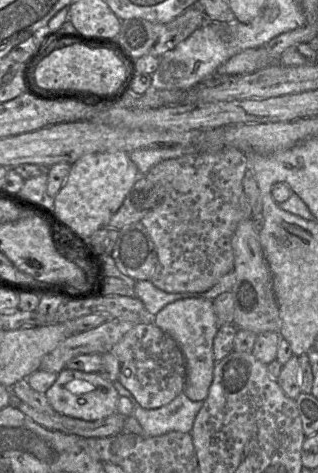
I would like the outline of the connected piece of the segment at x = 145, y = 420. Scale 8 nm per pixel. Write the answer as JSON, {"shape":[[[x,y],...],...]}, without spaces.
{"shape":[[[184,392],[170,403],[156,409],[145,409],[133,403],[132,415],[144,430],[144,435],[155,437],[172,431],[191,433],[195,418],[204,402],[190,400]]]}

